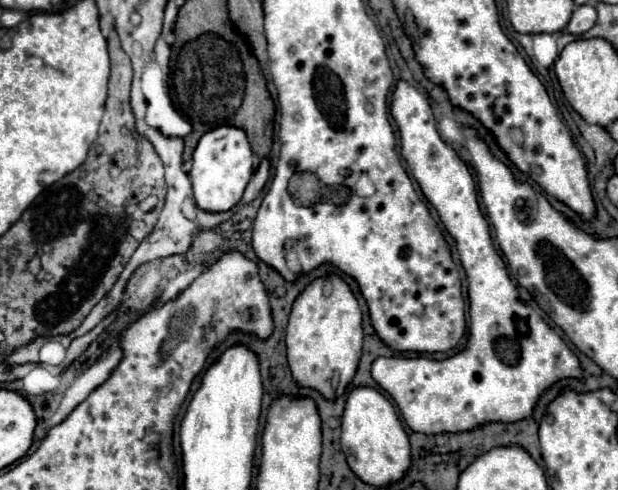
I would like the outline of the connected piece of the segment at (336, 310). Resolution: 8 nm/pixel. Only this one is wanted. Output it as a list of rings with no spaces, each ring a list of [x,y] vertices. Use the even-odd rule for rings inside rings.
[[[327,275],[311,281],[295,299],[285,328],[287,361],[295,381],[319,391],[327,399],[341,395],[353,379],[361,357],[361,321],[359,303],[339,275]]]

